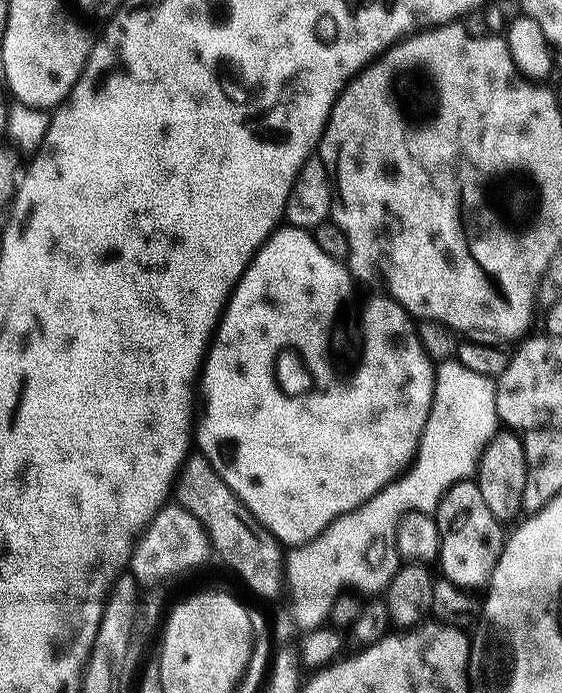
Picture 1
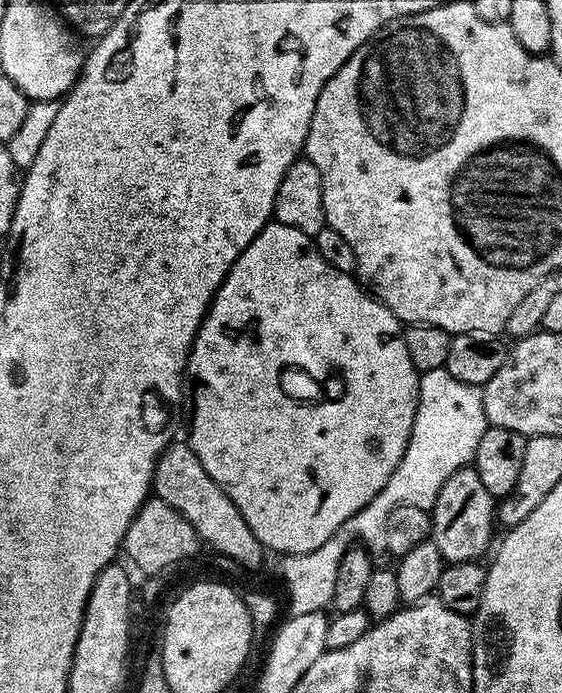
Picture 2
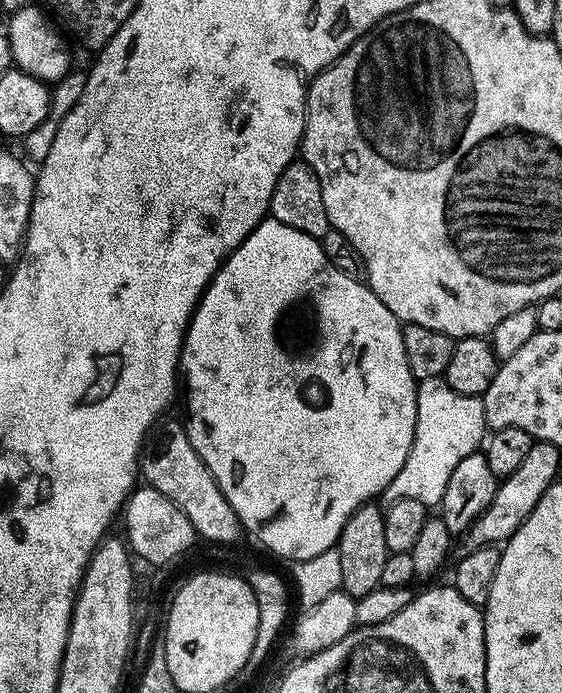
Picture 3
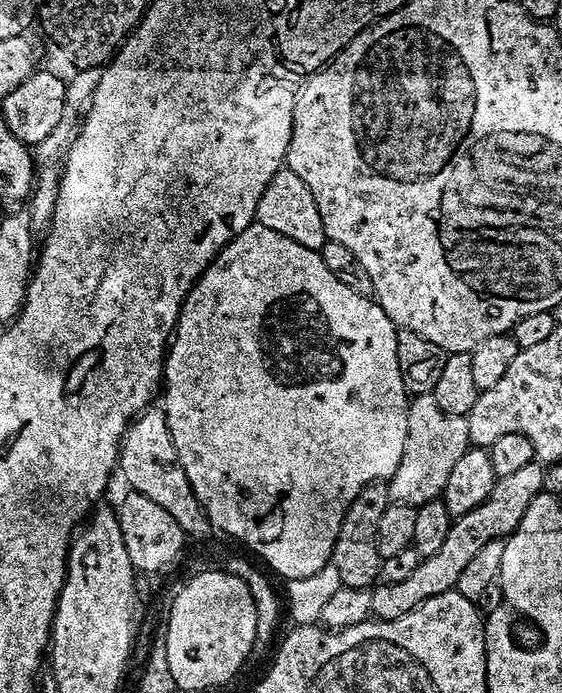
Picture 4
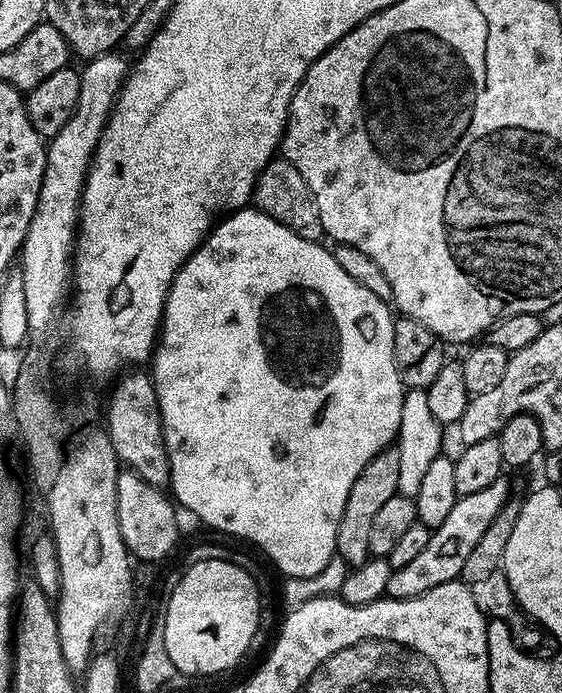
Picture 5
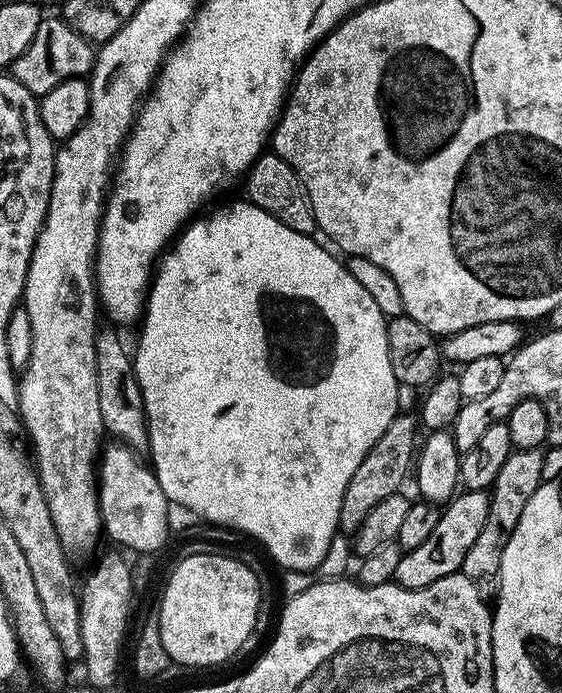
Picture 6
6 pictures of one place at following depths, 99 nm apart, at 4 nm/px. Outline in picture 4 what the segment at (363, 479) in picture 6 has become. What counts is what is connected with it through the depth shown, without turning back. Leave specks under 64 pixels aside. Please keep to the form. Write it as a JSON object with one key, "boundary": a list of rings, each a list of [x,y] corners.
{"boundary":[[[371,480],[359,491],[344,512],[339,534],[336,535],[332,563],[339,572],[341,583],[346,588],[371,587],[380,575],[382,559],[377,550],[377,524],[390,503],[388,483],[383,480]]]}

